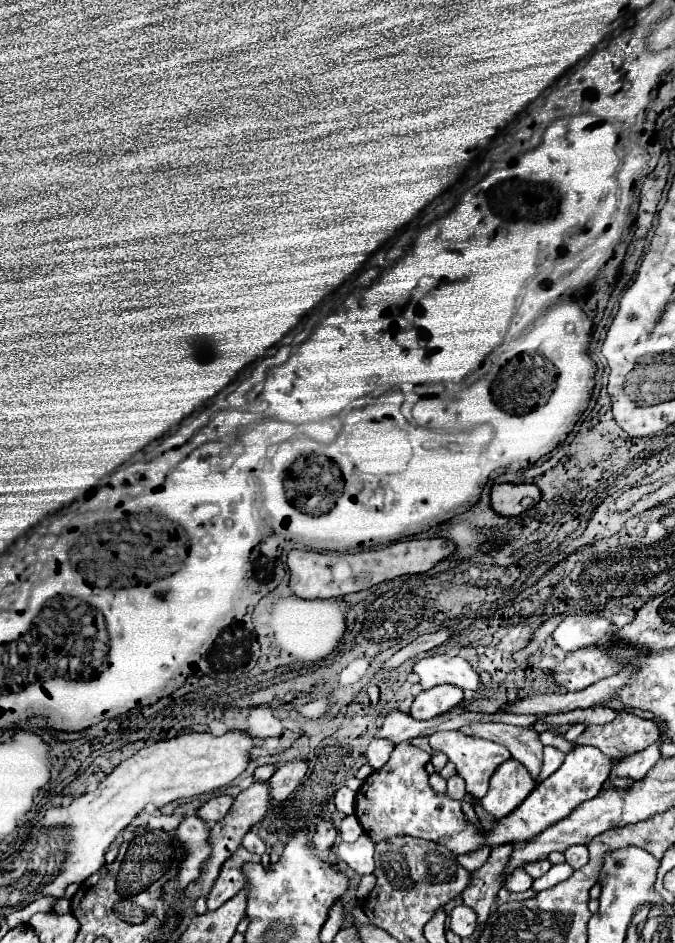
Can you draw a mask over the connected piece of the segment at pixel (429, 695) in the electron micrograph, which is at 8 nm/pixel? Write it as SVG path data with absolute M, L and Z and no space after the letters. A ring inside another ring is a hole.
M438 684L430 690L420 692L410 708L410 714L418 720L428 720L444 714L448 708L458 706L464 700L464 690L452 684Z

